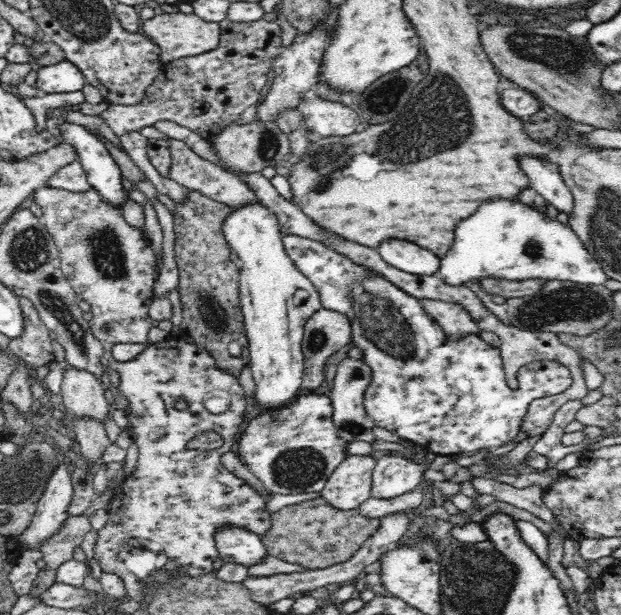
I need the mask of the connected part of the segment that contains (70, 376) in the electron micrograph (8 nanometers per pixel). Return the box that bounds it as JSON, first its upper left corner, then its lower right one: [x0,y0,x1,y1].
[60,365,109,422]

